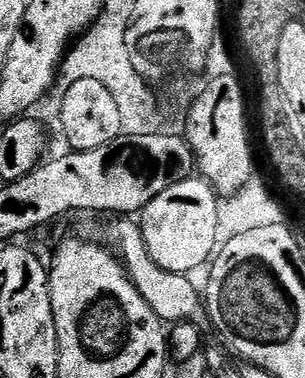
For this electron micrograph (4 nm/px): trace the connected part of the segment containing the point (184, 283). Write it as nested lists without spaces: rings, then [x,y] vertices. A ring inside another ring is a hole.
[[[112,217],[107,220],[108,228],[104,231],[103,242],[110,245],[117,259],[124,265],[124,271],[130,277],[134,289],[142,293],[146,305],[154,309],[154,313],[165,324],[173,325],[188,320],[199,320],[202,315],[202,291],[195,287],[189,276],[170,273],[170,269],[162,269],[154,257],[150,257],[150,249],[146,249],[146,237],[142,237],[139,222],[132,217]]]

